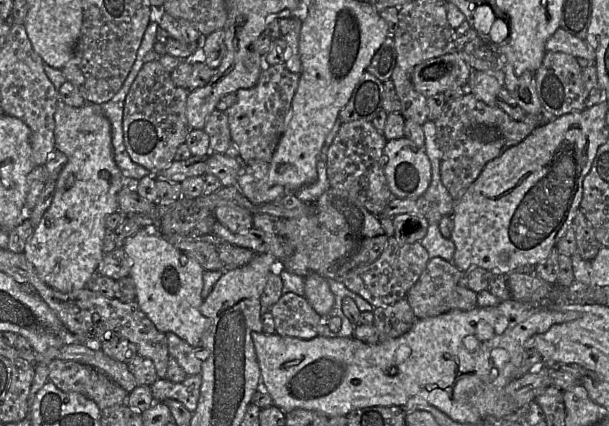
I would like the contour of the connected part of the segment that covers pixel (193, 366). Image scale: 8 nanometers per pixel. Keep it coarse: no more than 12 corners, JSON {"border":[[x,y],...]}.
{"border":[[166,333],[169,355],[188,376],[201,373],[208,356],[201,341],[192,347]]}

